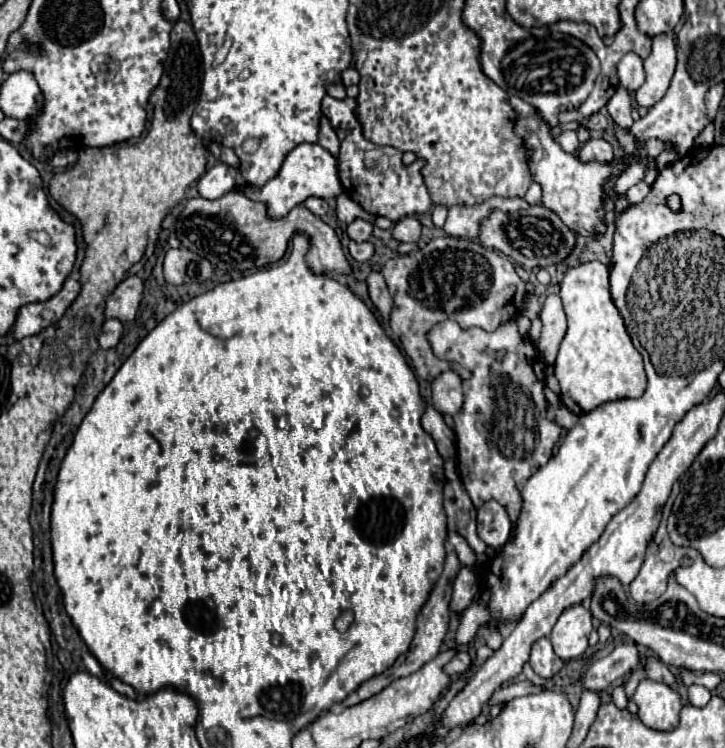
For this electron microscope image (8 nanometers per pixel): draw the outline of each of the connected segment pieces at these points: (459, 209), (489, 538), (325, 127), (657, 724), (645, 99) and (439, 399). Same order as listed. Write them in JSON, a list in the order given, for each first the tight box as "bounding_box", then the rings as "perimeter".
[{"bounding_box":[444,196,530,238],"perimeter":[[[492,196],[480,204],[468,206],[468,204],[456,204],[450,208],[446,224],[444,224],[444,232],[448,236],[456,236],[456,238],[476,238],[478,236],[478,228],[480,222],[484,218],[484,214],[488,214],[488,210],[492,208],[500,208],[504,212],[512,212],[512,210],[520,210],[520,208],[528,208],[530,204],[524,198],[502,198],[502,196]]]},{"bounding_box":[478,500,512,548],"perimeter":[[[496,500],[486,502],[478,510],[478,532],[488,546],[502,548],[510,536],[510,528],[512,528],[510,518],[504,506],[500,506]]]},{"bounding_box":[318,116,340,156],"perimeter":[[[322,116],[320,118],[320,132],[318,132],[318,144],[324,146],[328,152],[332,152],[334,156],[338,156],[338,148],[340,148],[340,140],[334,132],[334,128],[330,126],[328,118]]]},{"bounding_box":[634,678,682,730],"perimeter":[[[644,678],[634,694],[638,718],[652,730],[674,730],[680,722],[682,700],[676,690],[666,684]]]},{"bounding_box":[636,34,676,106],"perimeter":[[[660,34],[652,38],[652,52],[644,60],[646,82],[636,90],[638,106],[654,106],[668,90],[676,68],[676,44],[670,36]]]},{"bounding_box":[432,372,462,416],"perimeter":[[[444,372],[432,382],[432,404],[440,414],[450,416],[462,408],[462,380],[456,372]]]}]

